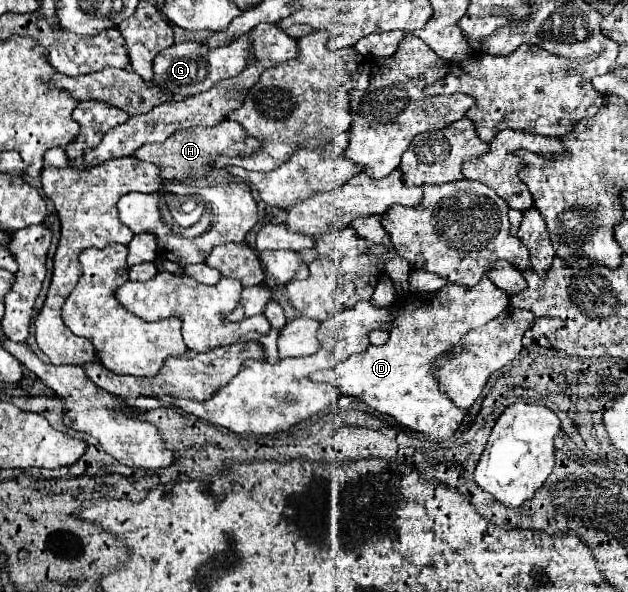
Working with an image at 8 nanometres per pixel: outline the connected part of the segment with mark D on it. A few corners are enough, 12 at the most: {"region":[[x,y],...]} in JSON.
{"region":[[484,276],[408,296],[386,344],[310,380],[436,440],[464,412],[434,358],[496,318],[508,294]]}

